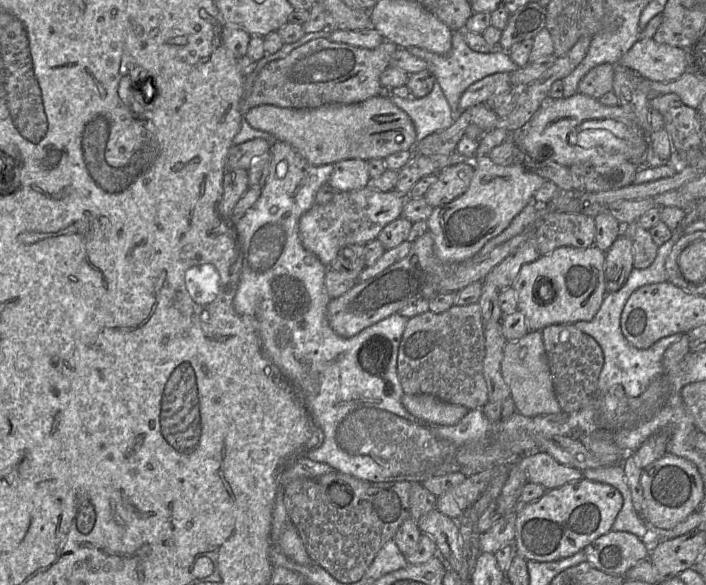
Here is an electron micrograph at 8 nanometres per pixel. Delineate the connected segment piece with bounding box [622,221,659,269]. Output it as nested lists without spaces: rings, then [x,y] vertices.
[[[635,221],[623,225],[622,233],[631,241],[634,268],[645,269],[649,267],[654,262],[659,247],[652,240],[649,231]]]

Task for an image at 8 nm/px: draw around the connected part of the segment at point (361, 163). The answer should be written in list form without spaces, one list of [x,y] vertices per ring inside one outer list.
[[[362,159],[342,160],[334,164],[334,170],[328,182],[341,192],[370,186],[368,162]]]

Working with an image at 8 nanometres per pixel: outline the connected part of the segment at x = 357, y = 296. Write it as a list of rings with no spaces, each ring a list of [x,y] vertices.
[[[429,231],[411,244],[408,255],[389,266],[376,276],[358,281],[343,295],[331,299],[327,306],[327,318],[333,331],[350,338],[363,329],[398,313],[402,308],[418,299],[430,299],[438,293],[439,283],[458,264],[446,264],[434,253],[434,240]]]

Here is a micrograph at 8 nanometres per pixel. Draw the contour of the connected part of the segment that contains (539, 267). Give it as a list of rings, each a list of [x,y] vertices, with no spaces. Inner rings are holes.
[[[594,245],[587,248],[557,248],[534,262],[523,265],[511,288],[516,293],[517,308],[525,316],[528,331],[541,331],[552,324],[590,321],[607,293],[605,252]],[[542,281],[549,281],[552,285],[554,296],[549,301],[540,302],[538,299],[536,288],[542,285]]]

